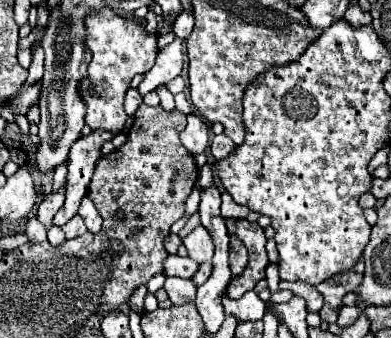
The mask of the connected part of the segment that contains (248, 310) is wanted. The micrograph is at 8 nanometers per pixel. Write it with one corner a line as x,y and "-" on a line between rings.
255,290
247,292
239,300
229,300
227,296
223,296
223,308
225,308
225,314
237,316
239,322
261,320
263,314
265,314
265,302
257,296

